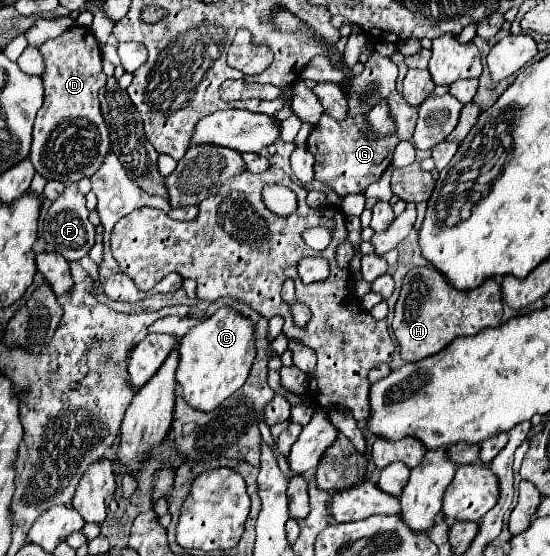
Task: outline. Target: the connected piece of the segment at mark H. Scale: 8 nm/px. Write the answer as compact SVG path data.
M426 266L412 268L404 278L404 288L396 302L392 332L400 346L404 362L418 362L444 350L458 336L474 336L484 328L496 328L502 324L502 292L494 280L484 282L472 292L460 292L452 288L446 278Z

